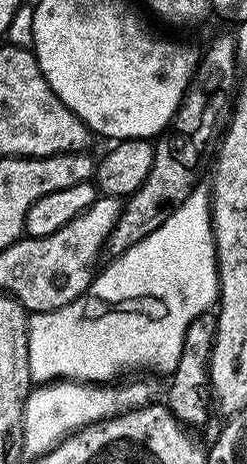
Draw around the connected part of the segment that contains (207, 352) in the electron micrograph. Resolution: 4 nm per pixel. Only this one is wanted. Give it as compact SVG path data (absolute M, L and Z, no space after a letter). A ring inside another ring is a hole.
M212 312L200 313L187 327L183 335L183 351L179 355L179 363L168 378L169 398L167 404L175 415L175 419L186 427L201 429L205 425L206 438L212 439L219 432L218 422L213 422L213 395L209 388L209 360L213 350L213 340L217 330L217 318Z

